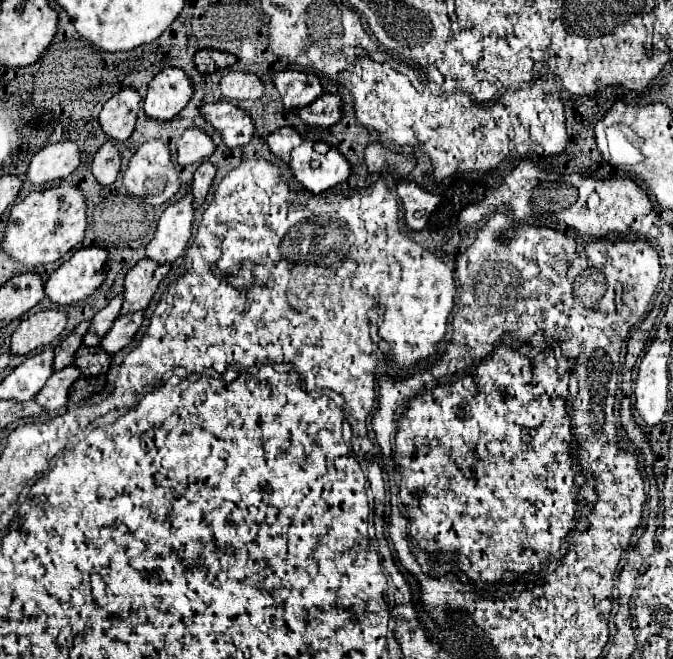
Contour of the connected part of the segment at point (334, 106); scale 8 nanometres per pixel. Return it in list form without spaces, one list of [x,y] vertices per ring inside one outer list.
[[[322,94],[312,104],[294,110],[294,114],[300,116],[308,128],[322,128],[324,130],[340,120],[340,110],[342,110],[342,100],[338,96]]]

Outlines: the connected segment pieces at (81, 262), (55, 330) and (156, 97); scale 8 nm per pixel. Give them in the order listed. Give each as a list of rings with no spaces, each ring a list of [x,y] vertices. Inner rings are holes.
[[[80,248],[54,270],[46,284],[46,298],[54,304],[68,306],[72,302],[88,298],[106,278],[106,250],[102,248]]]
[[[42,310],[30,314],[20,322],[10,340],[12,354],[30,354],[40,346],[48,346],[60,336],[66,326],[66,312],[62,310]]]
[[[164,68],[148,84],[144,112],[154,120],[170,120],[188,104],[190,98],[190,78],[178,68]]]

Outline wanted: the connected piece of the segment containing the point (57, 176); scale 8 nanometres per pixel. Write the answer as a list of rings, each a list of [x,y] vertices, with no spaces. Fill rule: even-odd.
[[[74,142],[48,144],[42,148],[30,162],[26,178],[34,186],[42,186],[46,182],[68,178],[80,164],[80,152]]]

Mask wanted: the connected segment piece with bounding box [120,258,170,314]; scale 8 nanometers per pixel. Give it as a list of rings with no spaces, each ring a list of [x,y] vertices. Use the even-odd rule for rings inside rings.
[[[140,260],[124,278],[124,304],[120,314],[144,310],[154,296],[160,280],[168,274],[170,264],[156,264],[152,260]]]

